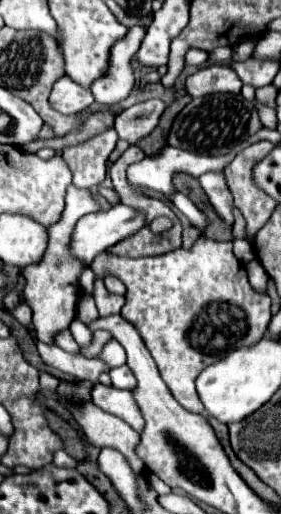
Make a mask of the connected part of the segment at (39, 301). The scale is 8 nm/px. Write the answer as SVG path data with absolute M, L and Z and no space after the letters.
M71 185L65 195L65 211L63 211L61 221L49 227L49 247L45 251L45 257L39 263L23 269L23 277L27 281L25 283L25 301L33 311L37 339L41 339L45 343L53 343L55 333L67 329L75 317L77 295L81 295L79 277L87 265L77 263L77 259L73 259L73 255L69 255L69 235L73 233L73 227L77 225L77 221L83 215L95 213L99 209L101 209L101 205L97 203L97 199L91 191L81 191L79 187Z

